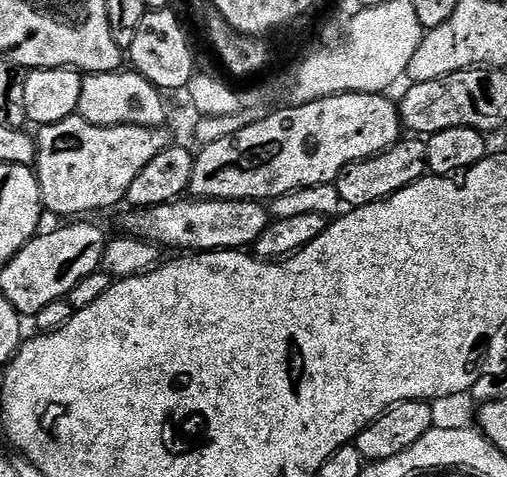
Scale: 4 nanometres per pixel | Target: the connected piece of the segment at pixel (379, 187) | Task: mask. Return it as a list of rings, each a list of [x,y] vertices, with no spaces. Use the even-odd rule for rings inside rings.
[[[401,139],[370,159],[346,166],[334,182],[341,202],[352,209],[361,209],[370,203],[378,203],[393,197],[398,191],[402,191],[402,187],[410,187],[410,183],[425,177],[428,173],[428,142],[424,139],[408,140],[412,141]]]

